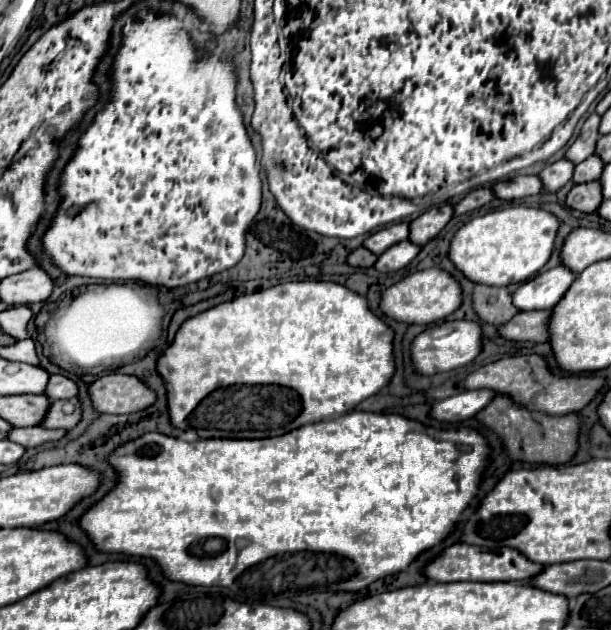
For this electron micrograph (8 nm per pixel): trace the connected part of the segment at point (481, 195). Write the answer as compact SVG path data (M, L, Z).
M488 187L472 189L466 197L462 197L462 199L454 205L454 215L462 215L462 213L468 213L468 211L474 211L474 209L490 203L492 199L494 199L492 189L488 189Z

